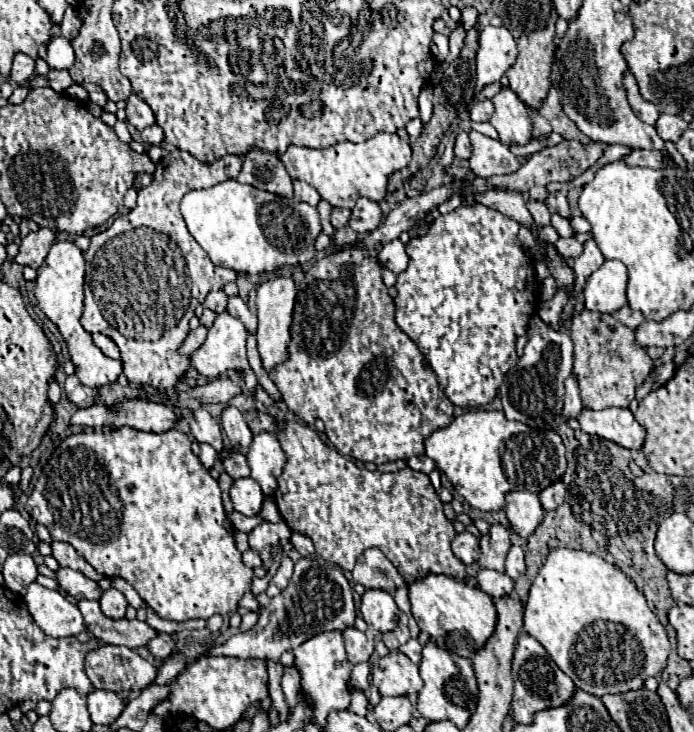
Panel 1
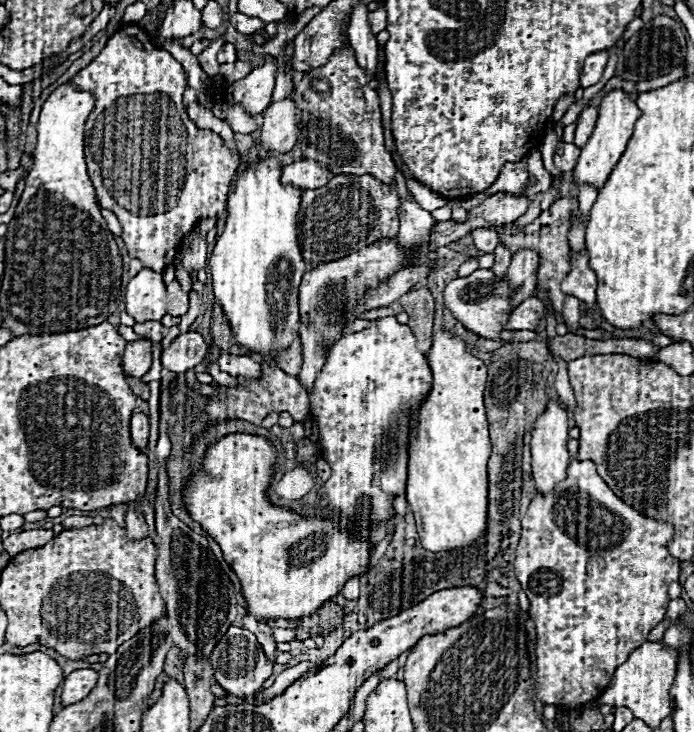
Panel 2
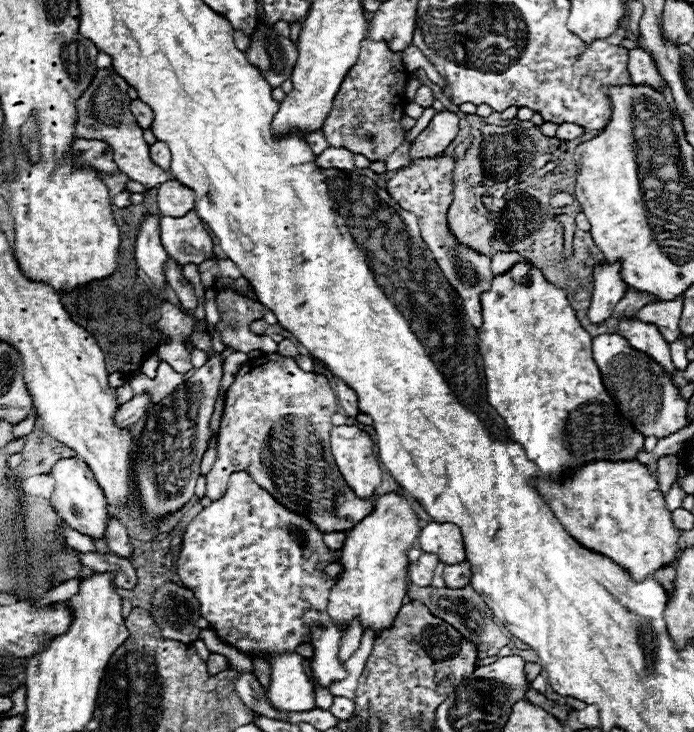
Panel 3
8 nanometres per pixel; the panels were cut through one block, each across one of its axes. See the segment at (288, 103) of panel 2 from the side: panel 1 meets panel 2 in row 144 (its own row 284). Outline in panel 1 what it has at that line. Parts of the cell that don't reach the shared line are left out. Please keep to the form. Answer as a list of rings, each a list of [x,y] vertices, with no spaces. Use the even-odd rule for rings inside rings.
[[[276,276],[258,286],[258,352],[262,358],[262,366],[270,372],[280,362],[288,360],[288,346],[290,346],[290,326],[292,326],[292,312],[296,302],[296,286],[288,276]]]

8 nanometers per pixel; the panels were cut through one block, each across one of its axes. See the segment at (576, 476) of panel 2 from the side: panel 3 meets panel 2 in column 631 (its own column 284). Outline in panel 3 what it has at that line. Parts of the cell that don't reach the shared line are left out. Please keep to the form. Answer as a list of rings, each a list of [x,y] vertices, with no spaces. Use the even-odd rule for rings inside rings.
[[[240,470],[230,474],[224,496],[200,510],[186,526],[176,572],[182,586],[190,588],[198,598],[200,616],[208,620],[208,628],[214,630],[224,644],[260,660],[292,654],[300,644],[310,644],[314,626],[332,626],[326,608],[336,578],[324,572],[328,564],[332,564],[332,554],[324,544],[324,532],[320,532],[306,516],[282,506],[260,488],[248,472]]]

